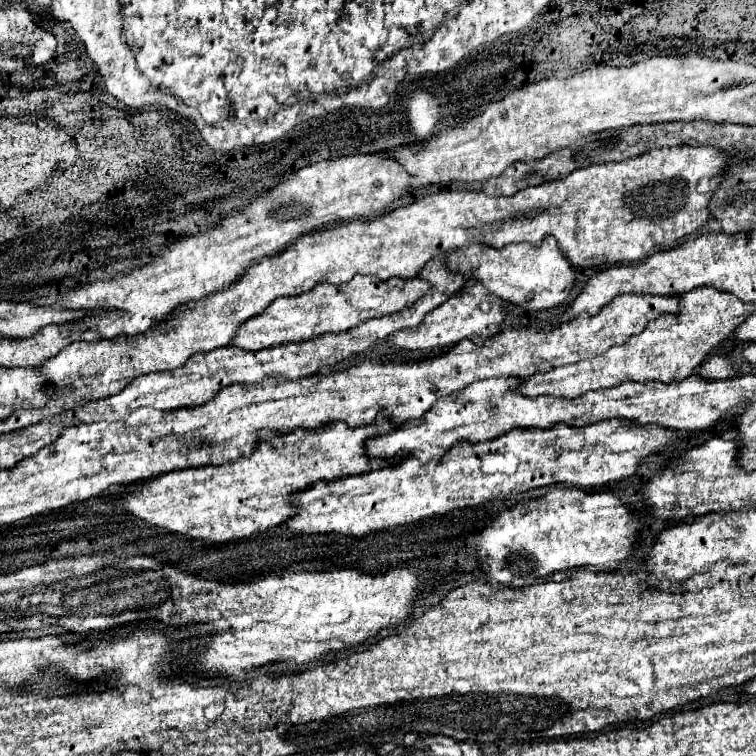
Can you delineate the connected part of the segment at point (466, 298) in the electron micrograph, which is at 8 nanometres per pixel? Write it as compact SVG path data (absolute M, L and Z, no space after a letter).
M470 284L470 292L464 292L462 296L452 296L438 308L434 308L430 314L424 316L424 320L416 328L400 330L392 336L388 336L384 342L390 348L396 350L432 350L432 348L444 348L458 344L460 340L468 338L472 342L484 342L486 338L494 336L500 330L500 322L506 318L504 302L496 296L492 296L484 286Z

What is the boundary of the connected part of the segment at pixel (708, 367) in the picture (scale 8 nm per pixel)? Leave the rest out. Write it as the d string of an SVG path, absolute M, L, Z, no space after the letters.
M714 354L710 356L702 368L700 368L700 376L704 378L732 378L736 374L736 368L730 360L726 360L722 354Z

